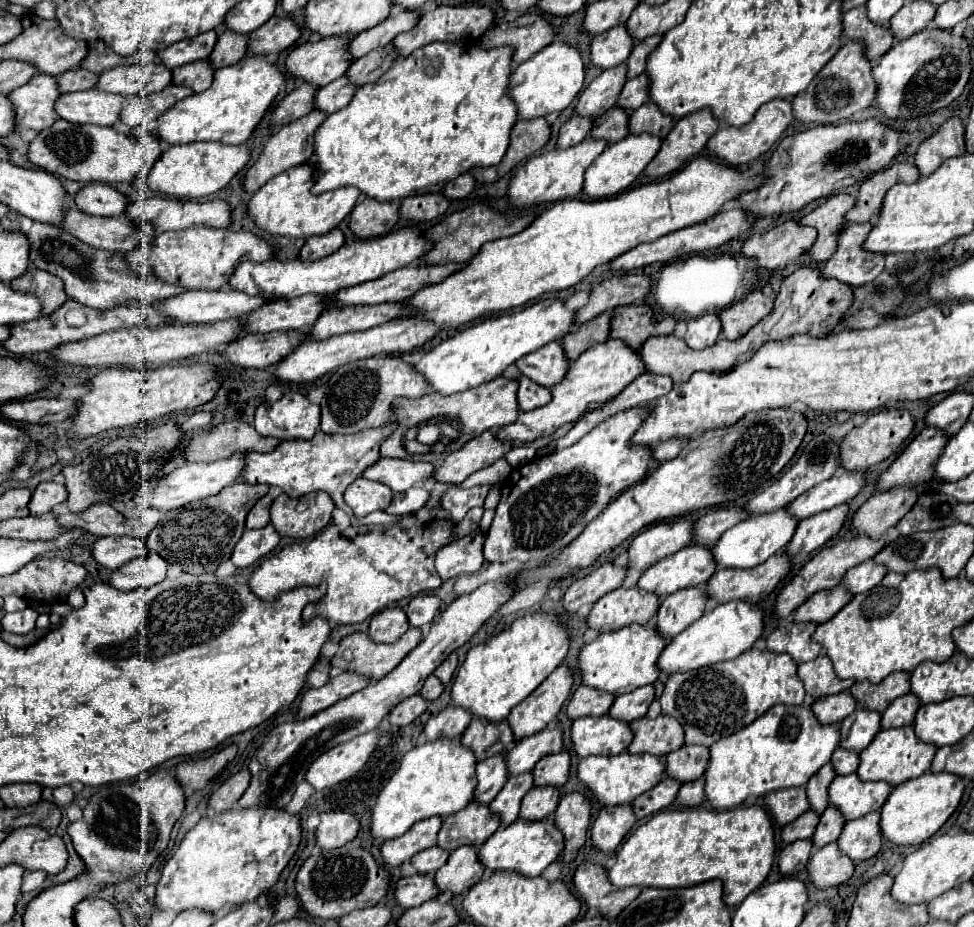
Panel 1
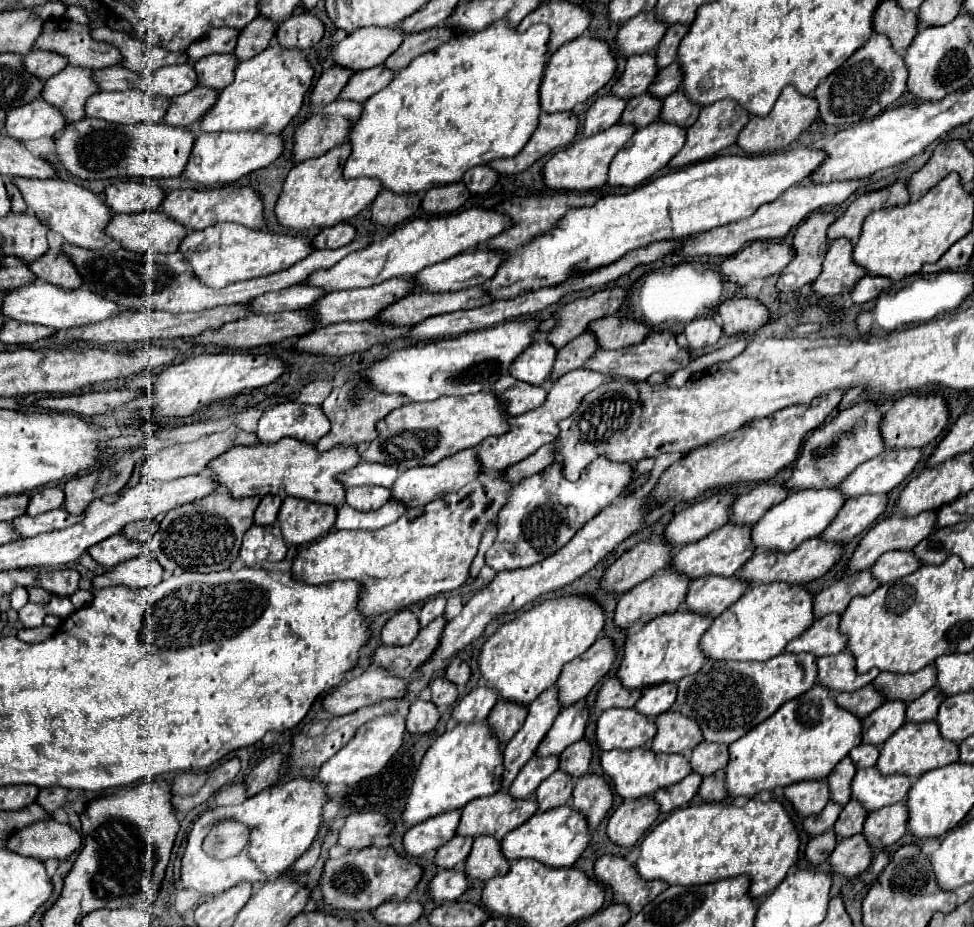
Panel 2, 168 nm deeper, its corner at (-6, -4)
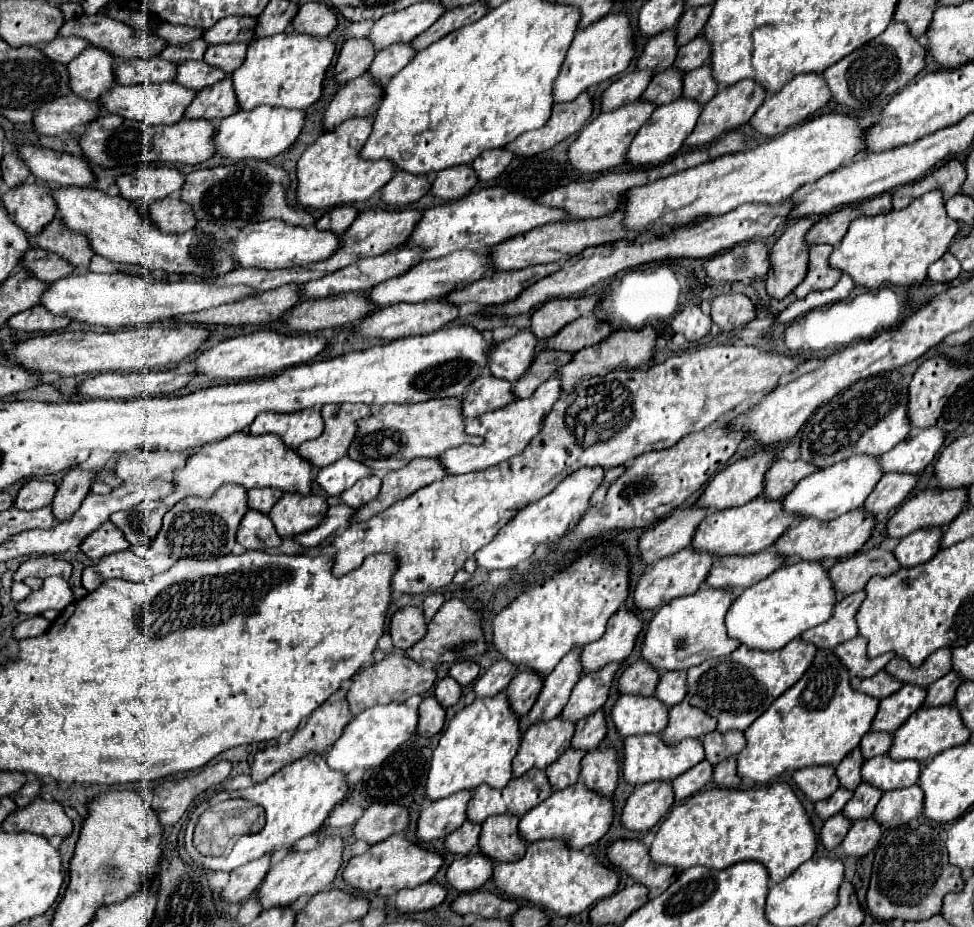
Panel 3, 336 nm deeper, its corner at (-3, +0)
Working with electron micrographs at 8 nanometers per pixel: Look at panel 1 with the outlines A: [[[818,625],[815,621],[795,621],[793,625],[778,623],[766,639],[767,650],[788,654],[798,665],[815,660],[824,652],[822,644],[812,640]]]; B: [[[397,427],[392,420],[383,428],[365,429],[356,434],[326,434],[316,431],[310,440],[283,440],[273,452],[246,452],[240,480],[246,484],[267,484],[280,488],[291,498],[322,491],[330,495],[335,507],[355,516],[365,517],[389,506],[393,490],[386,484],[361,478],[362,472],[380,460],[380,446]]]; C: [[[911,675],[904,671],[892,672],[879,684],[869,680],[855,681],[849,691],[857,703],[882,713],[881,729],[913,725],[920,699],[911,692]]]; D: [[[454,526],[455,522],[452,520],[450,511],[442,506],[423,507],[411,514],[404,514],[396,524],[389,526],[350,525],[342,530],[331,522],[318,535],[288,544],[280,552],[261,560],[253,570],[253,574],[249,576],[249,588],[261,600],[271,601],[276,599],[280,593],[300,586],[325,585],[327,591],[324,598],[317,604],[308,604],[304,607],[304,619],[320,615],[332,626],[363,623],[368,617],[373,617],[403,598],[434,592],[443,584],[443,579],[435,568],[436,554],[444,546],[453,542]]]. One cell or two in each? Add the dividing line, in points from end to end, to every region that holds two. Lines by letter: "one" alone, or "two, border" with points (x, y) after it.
A: one
B: two, border (360, 477), (358, 476), (343, 492), (343, 500), (353, 514)
C: two, border (910, 691), (896, 697), (883, 713)
D: one

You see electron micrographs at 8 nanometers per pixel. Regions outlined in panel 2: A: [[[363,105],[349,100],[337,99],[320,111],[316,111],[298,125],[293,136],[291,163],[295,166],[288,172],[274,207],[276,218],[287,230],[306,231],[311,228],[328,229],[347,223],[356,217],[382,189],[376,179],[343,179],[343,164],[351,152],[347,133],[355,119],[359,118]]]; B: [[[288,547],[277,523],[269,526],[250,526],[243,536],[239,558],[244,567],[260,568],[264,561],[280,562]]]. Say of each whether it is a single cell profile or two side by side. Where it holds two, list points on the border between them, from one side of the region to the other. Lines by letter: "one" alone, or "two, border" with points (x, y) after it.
A: two, border (346, 142), (338, 143), (321, 155), (304, 159), (295, 164)
B: one

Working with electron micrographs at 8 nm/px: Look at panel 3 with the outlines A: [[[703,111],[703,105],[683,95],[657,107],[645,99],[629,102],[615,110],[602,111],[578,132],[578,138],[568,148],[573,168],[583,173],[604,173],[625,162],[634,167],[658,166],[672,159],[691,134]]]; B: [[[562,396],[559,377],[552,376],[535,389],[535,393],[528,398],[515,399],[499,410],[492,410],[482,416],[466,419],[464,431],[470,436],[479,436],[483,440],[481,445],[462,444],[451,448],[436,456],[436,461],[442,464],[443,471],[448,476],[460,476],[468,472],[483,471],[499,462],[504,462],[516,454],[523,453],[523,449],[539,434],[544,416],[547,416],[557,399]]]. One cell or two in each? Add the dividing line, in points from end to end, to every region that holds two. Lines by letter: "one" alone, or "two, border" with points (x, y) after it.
A: two, border (658, 107), (632, 137), (626, 151), (626, 161)
B: one

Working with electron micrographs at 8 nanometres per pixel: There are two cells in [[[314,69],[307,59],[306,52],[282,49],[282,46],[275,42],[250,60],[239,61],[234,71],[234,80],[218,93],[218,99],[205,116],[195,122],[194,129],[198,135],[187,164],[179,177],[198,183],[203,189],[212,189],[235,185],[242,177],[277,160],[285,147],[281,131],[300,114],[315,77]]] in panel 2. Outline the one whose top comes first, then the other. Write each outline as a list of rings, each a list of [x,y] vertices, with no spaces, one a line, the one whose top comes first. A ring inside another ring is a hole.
[[[272,42],[266,50],[250,60],[239,61],[234,71],[234,80],[218,93],[212,108],[202,119],[195,122],[194,129],[199,134],[215,132],[259,132],[274,135],[300,114],[305,97],[311,89],[315,68],[301,50],[282,49]]]
[[[259,132],[199,133],[179,177],[198,183],[203,189],[235,185],[242,177],[272,164],[281,156],[284,147],[285,142],[281,133],[274,135],[262,135]]]

